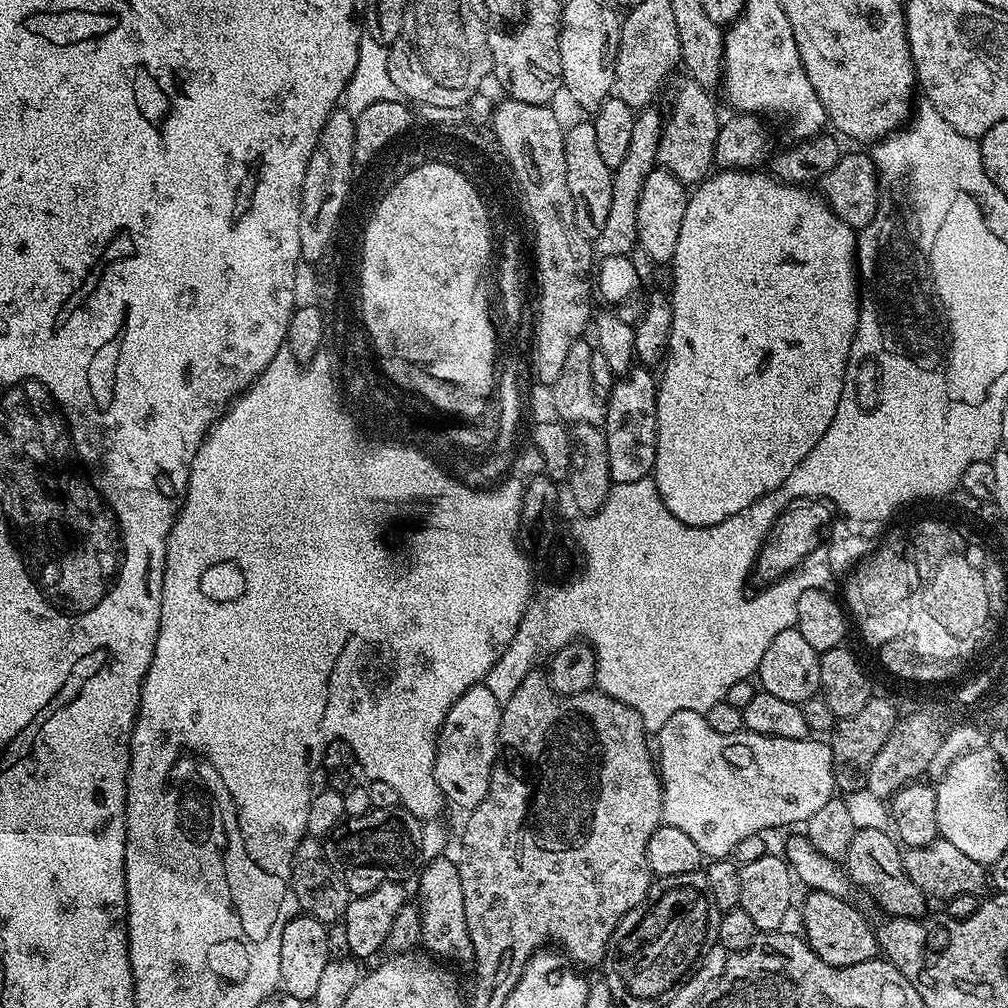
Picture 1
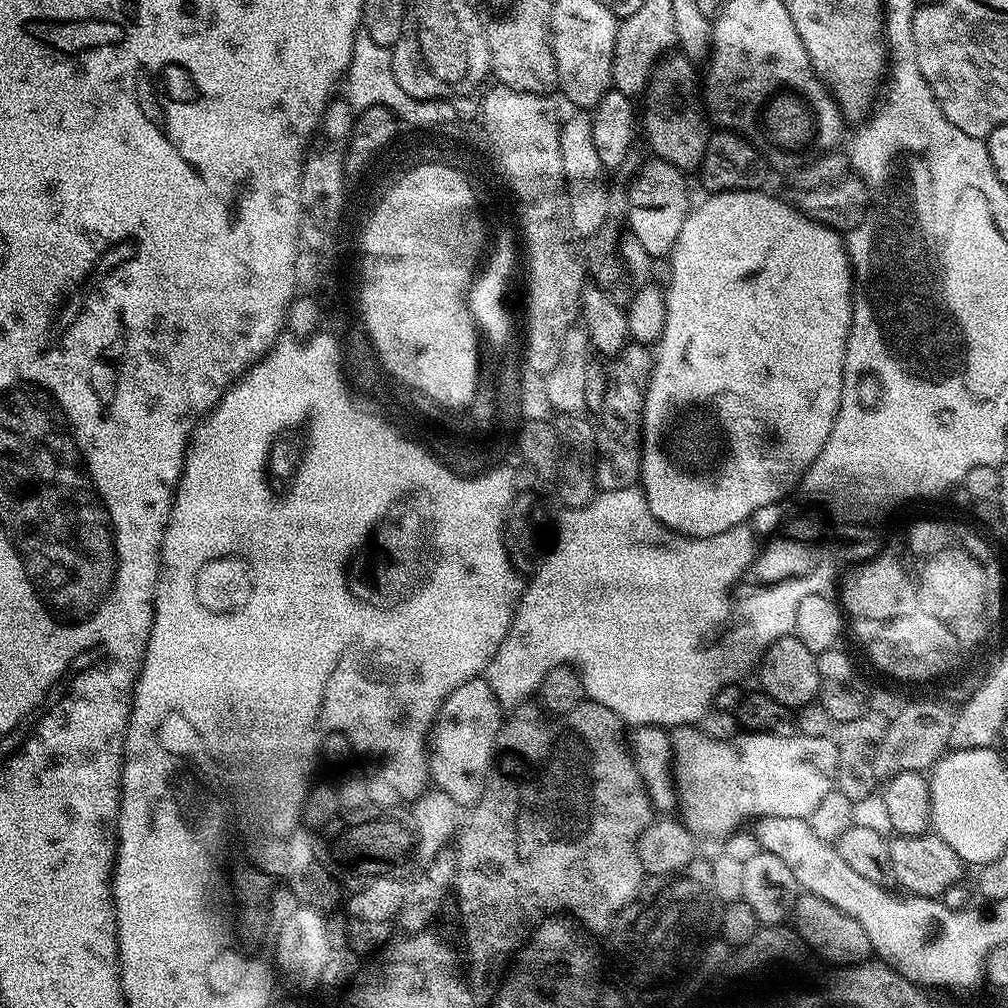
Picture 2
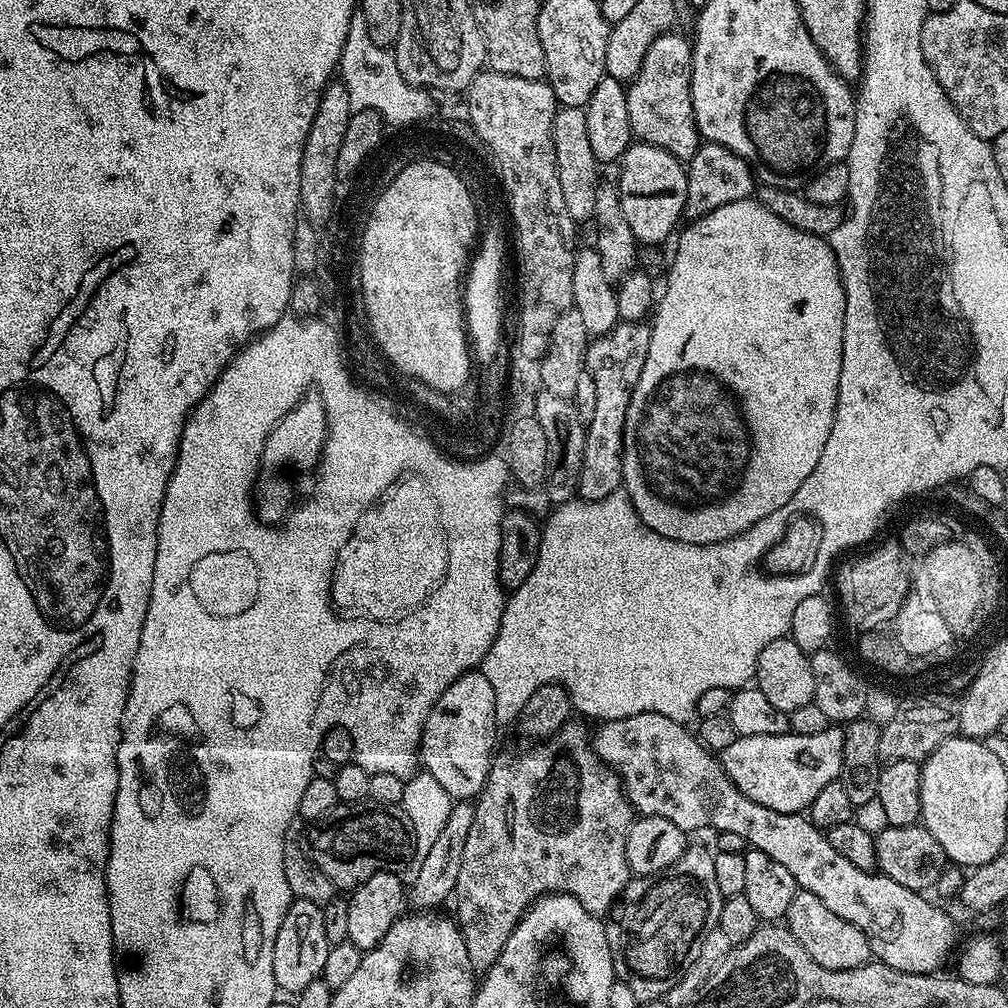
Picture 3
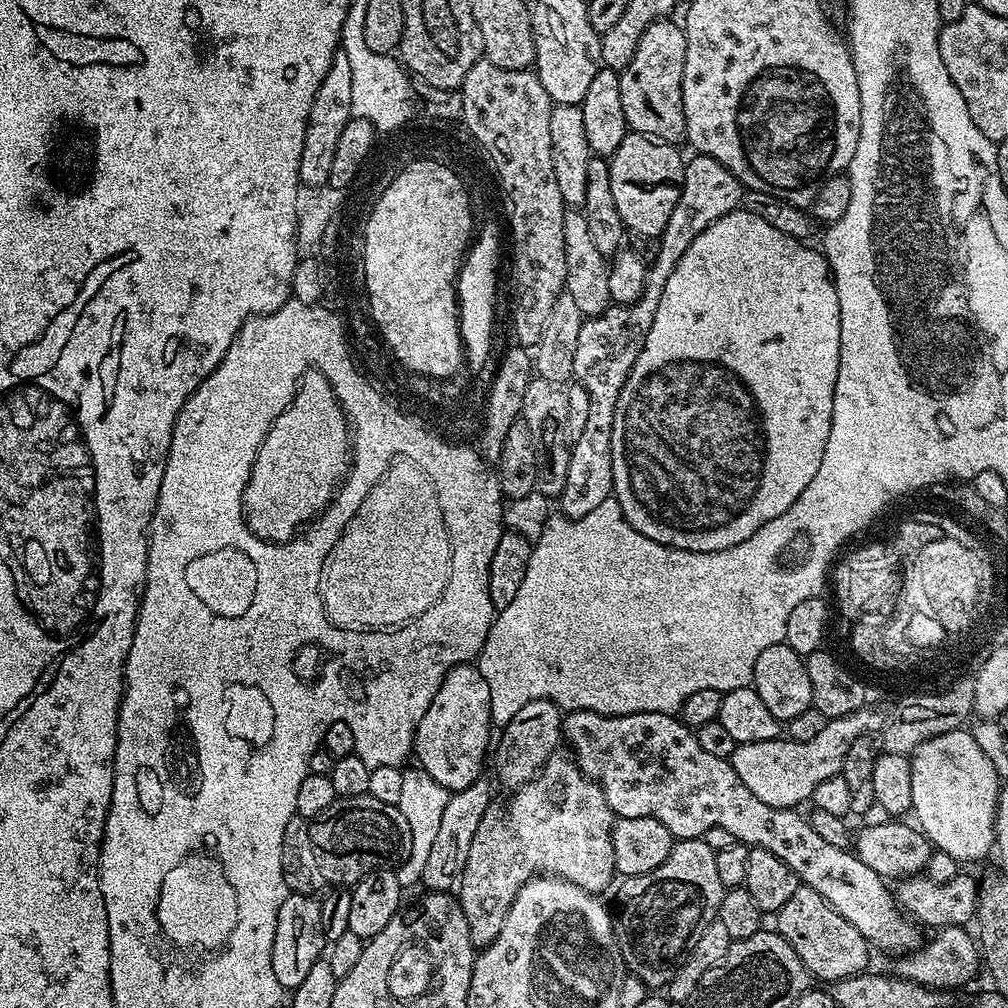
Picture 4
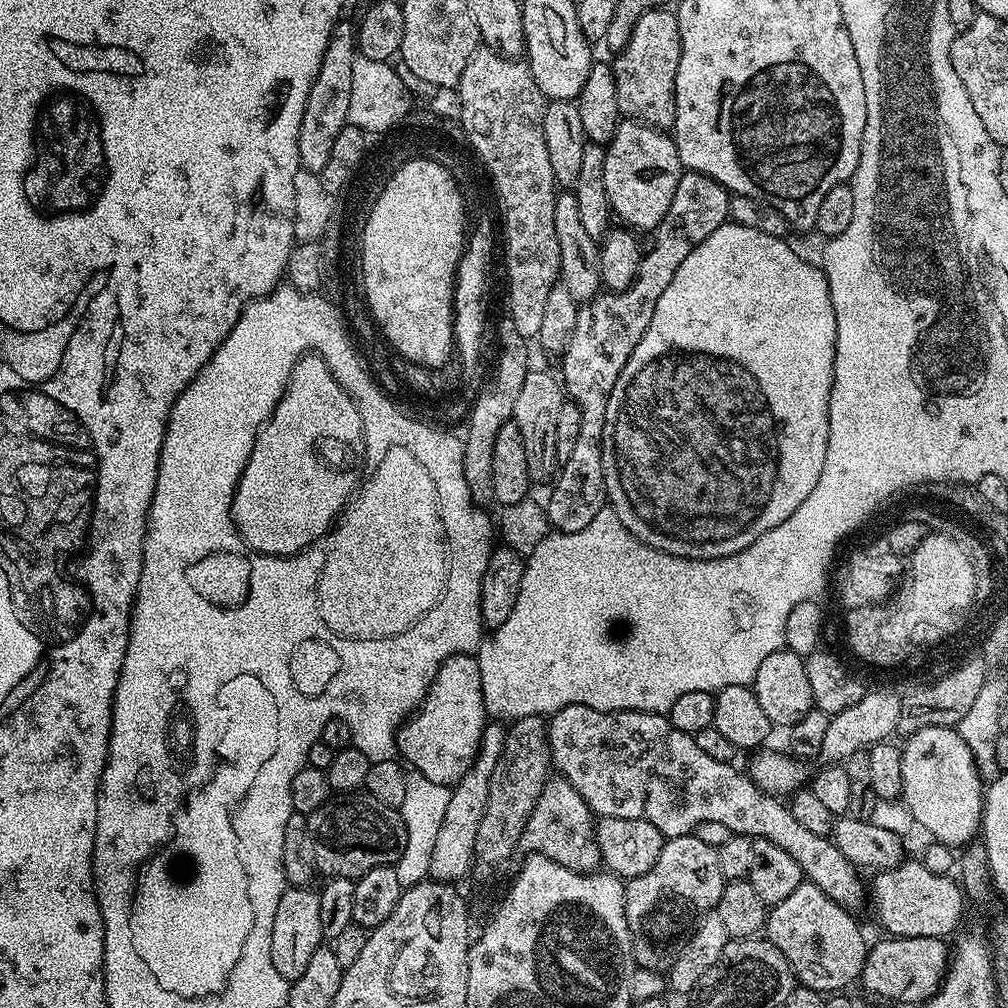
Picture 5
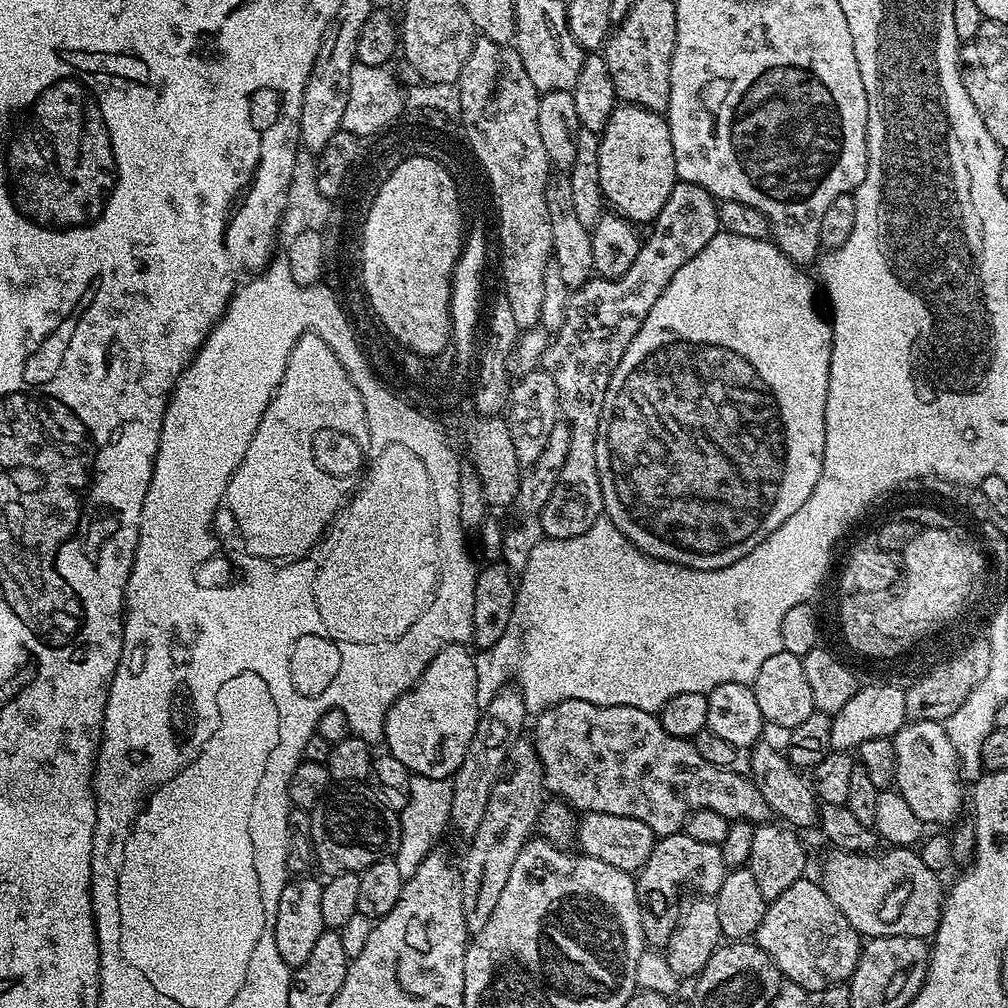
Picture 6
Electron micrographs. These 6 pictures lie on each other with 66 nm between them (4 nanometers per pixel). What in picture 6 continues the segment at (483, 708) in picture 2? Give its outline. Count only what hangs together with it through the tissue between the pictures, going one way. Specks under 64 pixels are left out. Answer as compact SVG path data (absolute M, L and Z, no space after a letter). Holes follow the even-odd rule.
M462 644L446 646L426 666L423 674L417 678L416 685L402 693L390 706L384 723L383 743L388 744L387 755L398 758L408 771L424 776L426 779L447 780L462 766L462 758L466 758L466 750L470 746L470 738L474 738L474 730L480 721L482 709L477 699L477 675L473 653Z

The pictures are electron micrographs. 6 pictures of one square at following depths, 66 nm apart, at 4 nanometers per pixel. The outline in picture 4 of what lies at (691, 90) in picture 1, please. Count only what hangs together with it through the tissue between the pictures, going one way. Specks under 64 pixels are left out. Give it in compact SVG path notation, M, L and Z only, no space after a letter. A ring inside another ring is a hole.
M675 19L654 22L642 34L634 58L619 69L622 86L622 111L633 132L676 144L685 139L686 114L682 106L682 74L686 70L686 34Z

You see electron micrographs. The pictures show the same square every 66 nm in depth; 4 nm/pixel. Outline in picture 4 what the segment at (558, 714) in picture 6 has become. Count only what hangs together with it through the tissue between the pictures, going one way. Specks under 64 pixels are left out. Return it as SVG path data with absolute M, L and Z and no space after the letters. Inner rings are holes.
M572 710L563 717L562 736L569 744L571 755L585 776L606 794L606 802L610 810L621 820L626 818L654 818L670 830L676 840L698 840L704 837L706 830L721 828L734 834L737 842L749 848L770 850L794 870L803 887L822 894L858 934L868 940L869 945L885 948L895 954L915 952L921 947L921 925L909 918L902 911L893 889L866 862L862 862L855 851L848 848L830 846L814 830L811 819L799 816L799 811L791 808L775 808L766 806L762 798L754 798L750 790L738 778L731 760L717 758L698 746L695 731L683 720L666 712L635 712L625 716L603 716L590 710L581 712Z

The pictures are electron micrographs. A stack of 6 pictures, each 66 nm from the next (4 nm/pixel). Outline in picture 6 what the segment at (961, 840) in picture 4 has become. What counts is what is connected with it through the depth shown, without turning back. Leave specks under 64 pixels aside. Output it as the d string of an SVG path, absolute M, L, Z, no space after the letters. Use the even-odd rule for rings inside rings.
M913 720L897 730L891 741L896 763L895 791L925 825L951 825L961 815L962 781L956 766L956 751L954 746L950 746L943 723L938 720Z

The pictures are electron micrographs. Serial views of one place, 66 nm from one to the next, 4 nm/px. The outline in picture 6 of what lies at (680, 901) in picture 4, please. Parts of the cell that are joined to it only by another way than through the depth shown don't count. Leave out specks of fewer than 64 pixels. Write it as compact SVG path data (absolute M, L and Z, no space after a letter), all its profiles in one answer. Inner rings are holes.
M682 830L659 837L647 864L635 877L645 941L652 946L667 945L676 928L676 899L679 898L680 891L683 888L697 888L700 891L697 893L714 894L722 886L725 871L722 850L718 844L698 842Z

